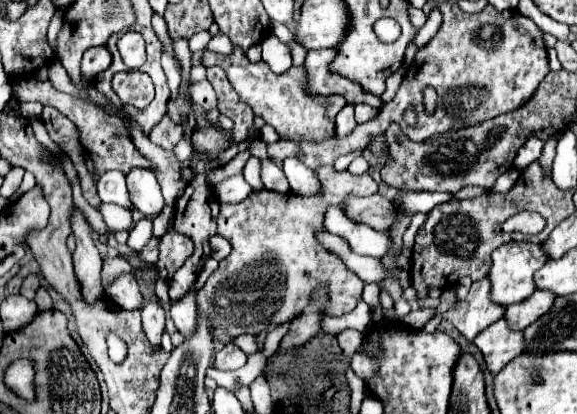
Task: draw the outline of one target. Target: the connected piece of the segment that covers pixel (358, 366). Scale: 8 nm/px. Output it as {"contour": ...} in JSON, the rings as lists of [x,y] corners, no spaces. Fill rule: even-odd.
{"contour":[[[361,345],[359,351],[353,355],[351,367],[353,367],[353,371],[355,371],[363,381],[371,379],[371,377],[375,375],[375,371],[377,371],[377,363],[375,363],[371,357],[367,357],[367,355],[363,353],[363,345]]]}

